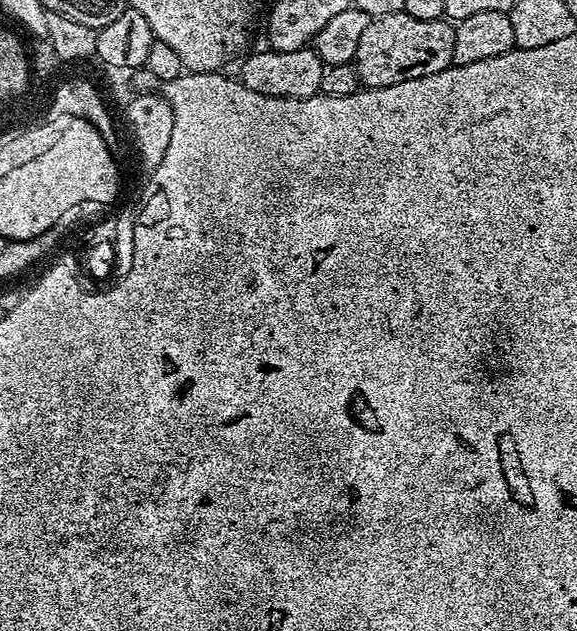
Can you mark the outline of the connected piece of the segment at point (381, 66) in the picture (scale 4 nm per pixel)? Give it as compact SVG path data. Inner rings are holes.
M406 11L369 19L366 31L358 41L354 61L359 83L364 88L398 86L398 82L426 78L426 74L438 74L451 68L455 33L455 27L447 19L423 20Z

